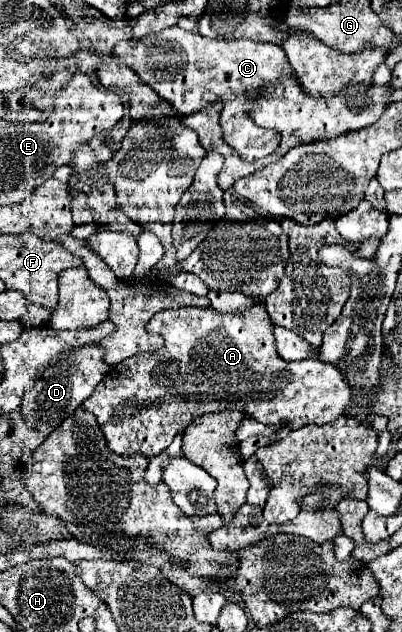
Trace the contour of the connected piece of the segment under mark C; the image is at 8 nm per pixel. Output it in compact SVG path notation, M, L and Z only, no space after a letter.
M175 25L145 35L145 39L119 41L113 55L119 63L133 69L145 85L169 101L179 115L191 115L203 111L205 105L211 105L213 101L223 101L219 125L225 133L225 141L241 155L241 159L257 161L279 147L277 131L257 127L249 119L249 111L253 109L253 101L261 95L261 89L283 77L295 77L283 47L249 39L207 39Z

